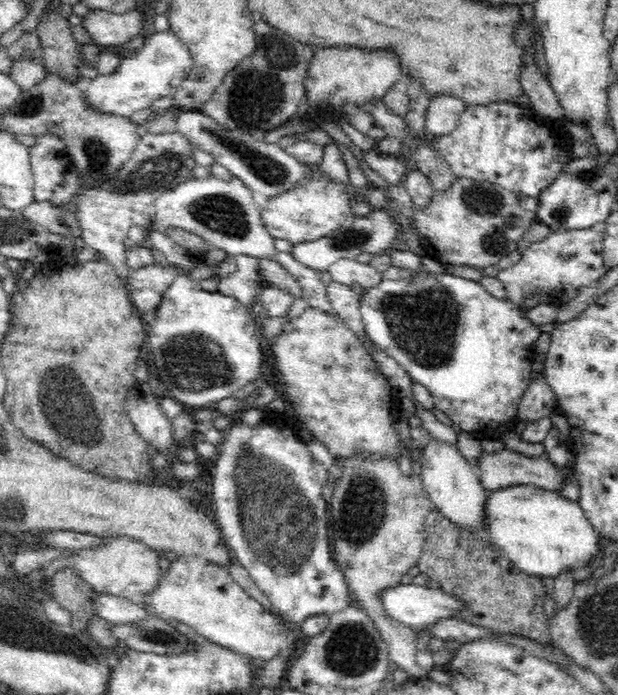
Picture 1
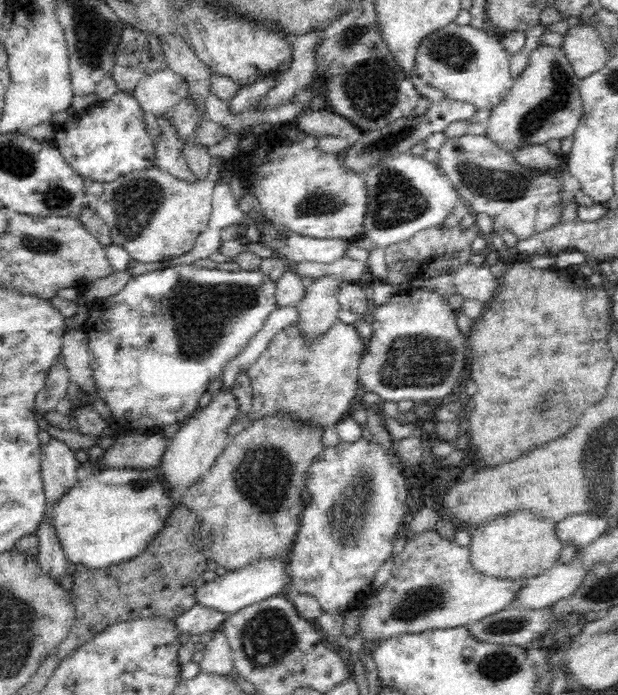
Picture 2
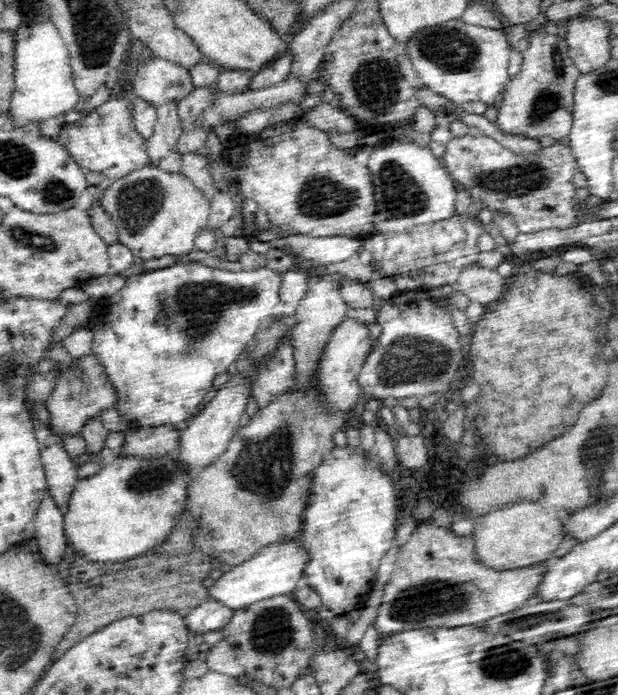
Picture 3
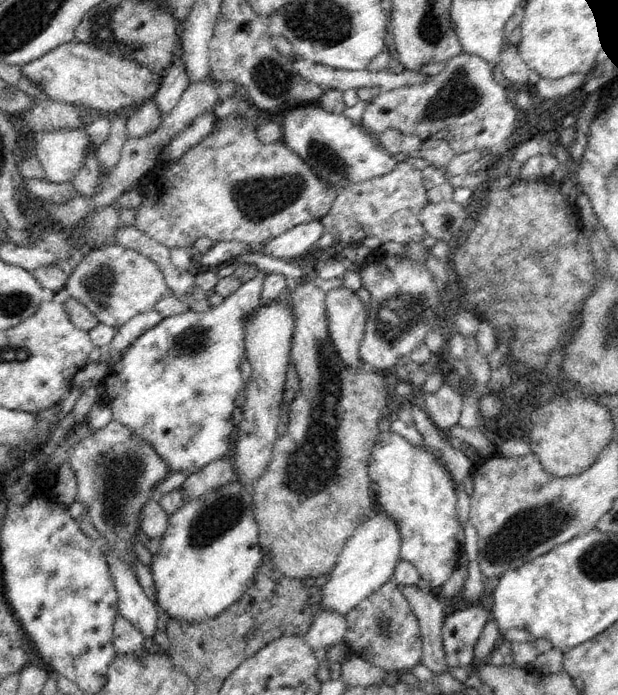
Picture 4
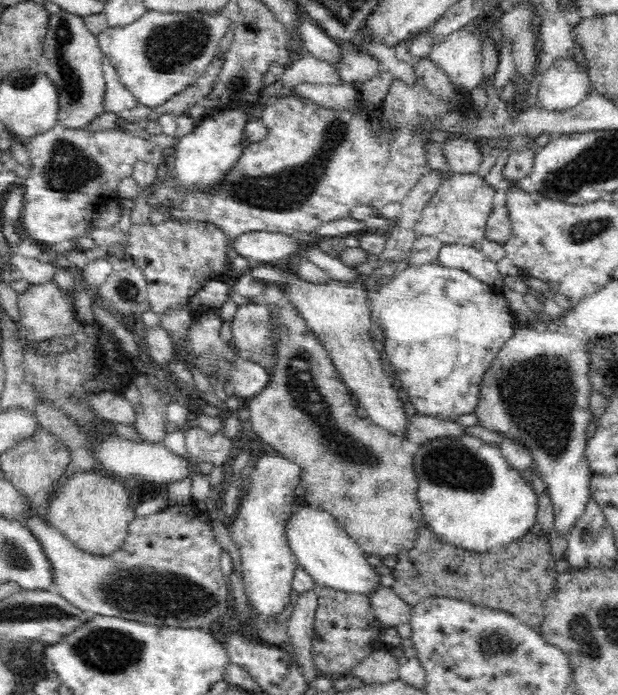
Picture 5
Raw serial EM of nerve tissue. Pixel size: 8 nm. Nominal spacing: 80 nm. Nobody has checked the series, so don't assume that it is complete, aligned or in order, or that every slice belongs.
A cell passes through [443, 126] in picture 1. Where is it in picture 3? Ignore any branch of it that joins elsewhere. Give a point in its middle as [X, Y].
[158, 81]

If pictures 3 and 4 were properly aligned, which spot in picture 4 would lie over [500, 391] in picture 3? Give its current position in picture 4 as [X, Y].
[500, 317]

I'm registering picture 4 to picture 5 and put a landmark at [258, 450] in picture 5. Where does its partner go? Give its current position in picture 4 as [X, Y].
[398, 426]

